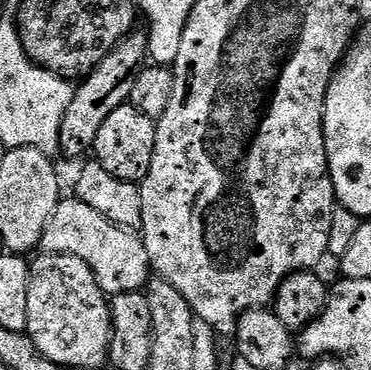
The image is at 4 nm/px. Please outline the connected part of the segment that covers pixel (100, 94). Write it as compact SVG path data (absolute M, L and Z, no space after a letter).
M133 31L124 41L115 44L111 54L92 73L78 82L75 98L69 103L59 128L59 153L62 156L79 157L82 153L90 154L94 150L97 131L101 131L105 119L109 119L117 107L130 102L133 83L148 57L146 32Z

